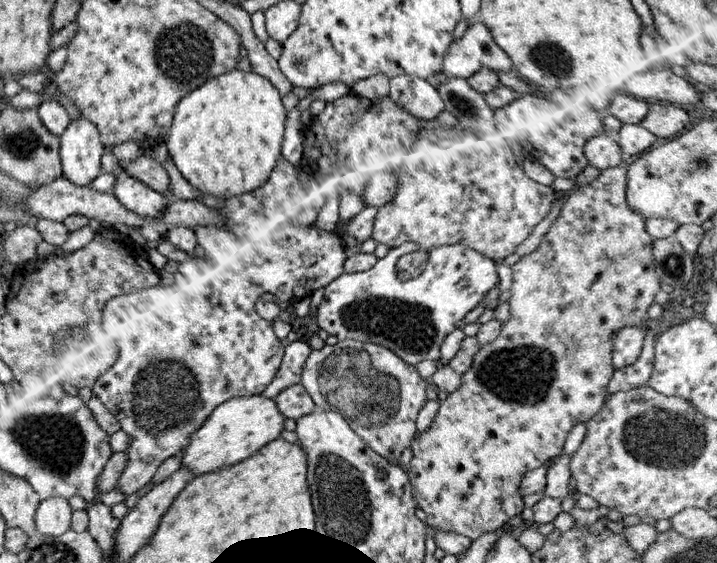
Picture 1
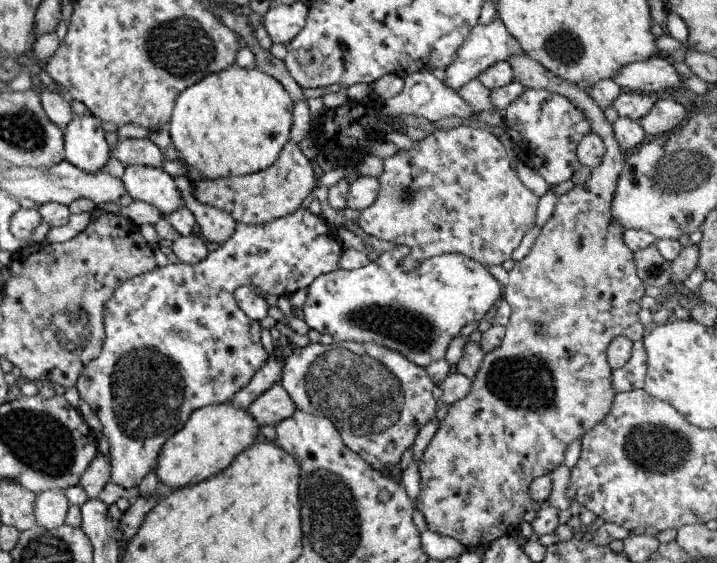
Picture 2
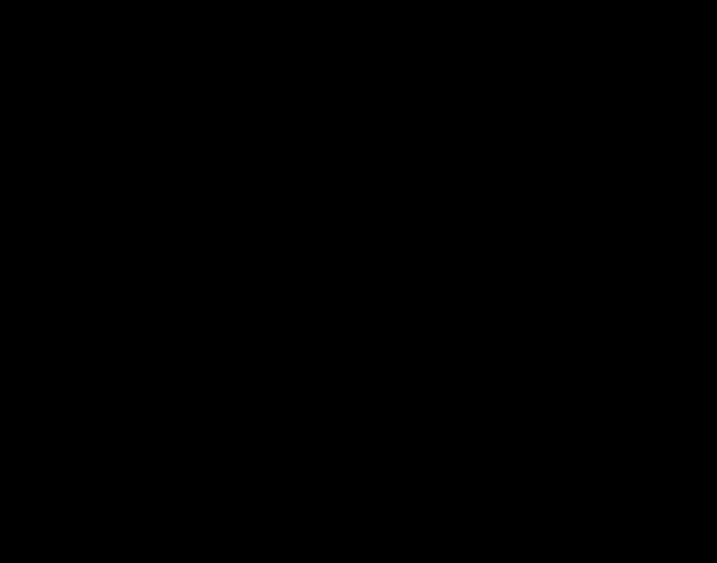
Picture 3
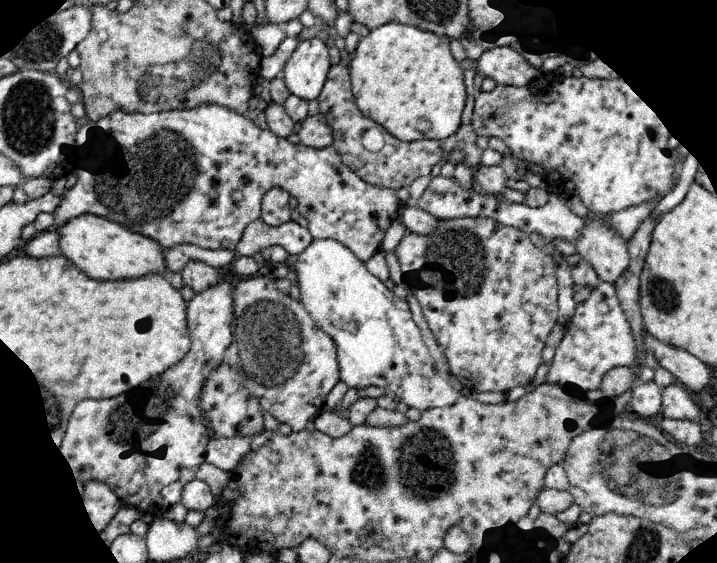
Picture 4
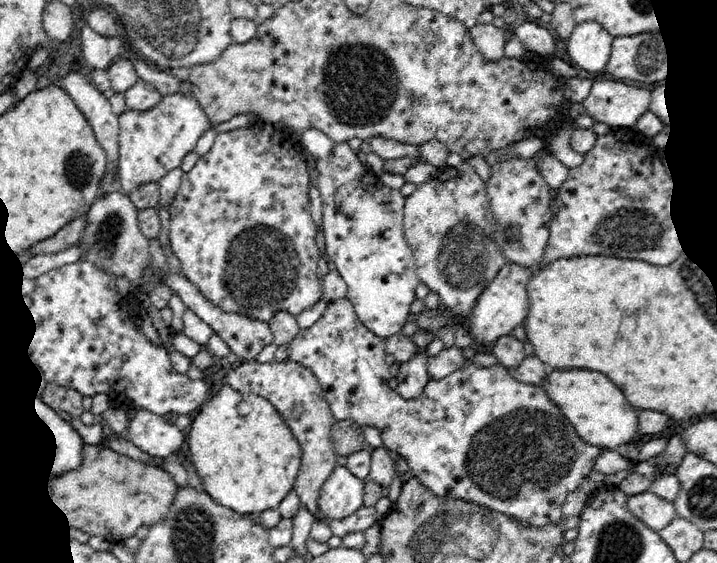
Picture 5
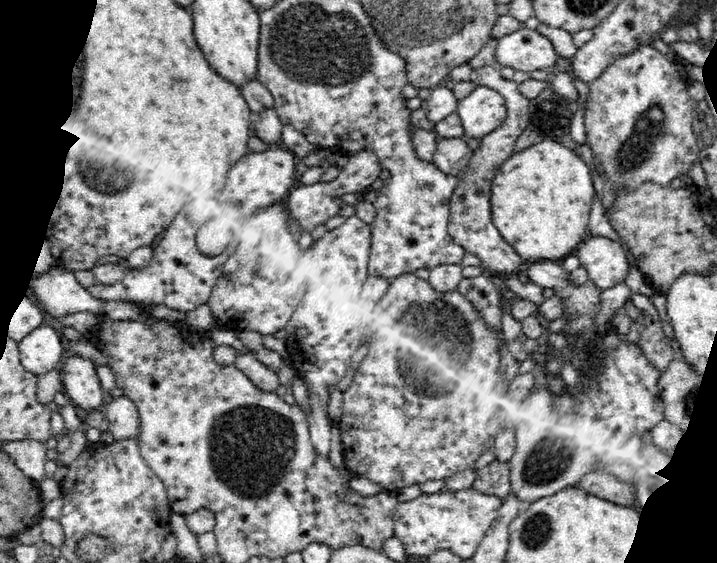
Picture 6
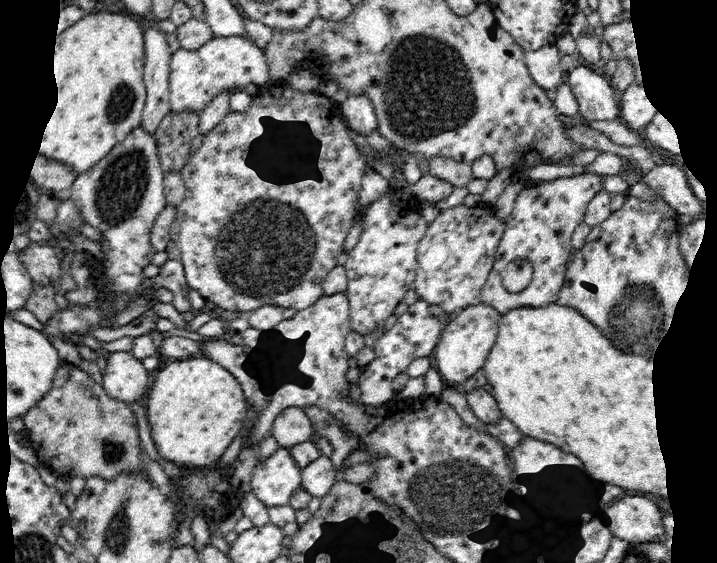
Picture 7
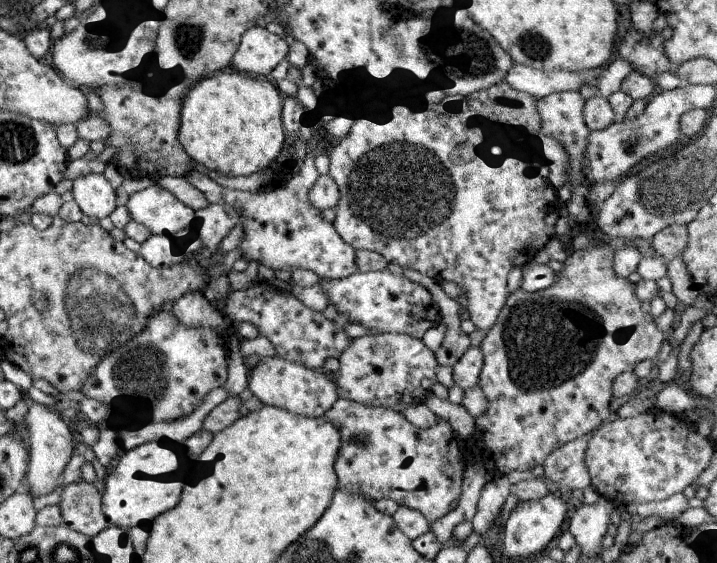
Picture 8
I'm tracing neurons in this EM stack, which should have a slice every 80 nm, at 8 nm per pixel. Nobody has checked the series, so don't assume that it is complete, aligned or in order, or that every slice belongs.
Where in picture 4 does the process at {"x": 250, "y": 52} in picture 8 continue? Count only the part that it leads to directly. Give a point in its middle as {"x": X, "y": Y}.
{"x": 503, "y": 65}

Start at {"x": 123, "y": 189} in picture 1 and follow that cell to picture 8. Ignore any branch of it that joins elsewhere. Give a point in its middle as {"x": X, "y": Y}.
{"x": 162, "y": 213}

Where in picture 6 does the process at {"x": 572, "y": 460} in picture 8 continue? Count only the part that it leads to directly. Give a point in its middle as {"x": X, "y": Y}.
{"x": 121, "y": 413}

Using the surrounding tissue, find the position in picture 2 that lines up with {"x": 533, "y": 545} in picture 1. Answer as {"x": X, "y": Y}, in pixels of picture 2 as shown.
{"x": 533, "y": 555}

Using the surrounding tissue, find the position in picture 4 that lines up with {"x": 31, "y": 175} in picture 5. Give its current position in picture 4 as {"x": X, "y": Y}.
{"x": 702, "y": 270}

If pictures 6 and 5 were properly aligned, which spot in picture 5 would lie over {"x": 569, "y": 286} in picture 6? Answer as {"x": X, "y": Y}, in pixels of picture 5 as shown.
{"x": 174, "y": 397}

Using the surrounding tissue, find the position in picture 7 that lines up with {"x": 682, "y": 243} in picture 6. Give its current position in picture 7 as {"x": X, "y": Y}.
{"x": 54, "y": 415}

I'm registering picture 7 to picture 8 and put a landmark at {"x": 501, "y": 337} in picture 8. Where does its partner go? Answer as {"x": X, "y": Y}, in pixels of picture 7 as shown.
{"x": 424, "y": 140}

